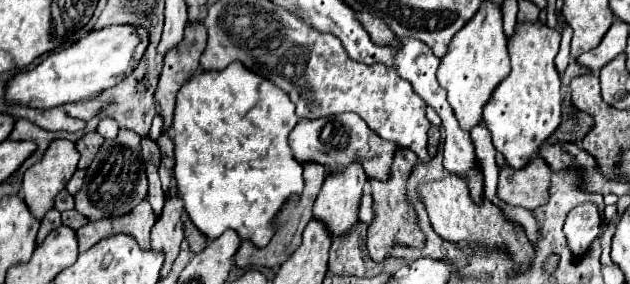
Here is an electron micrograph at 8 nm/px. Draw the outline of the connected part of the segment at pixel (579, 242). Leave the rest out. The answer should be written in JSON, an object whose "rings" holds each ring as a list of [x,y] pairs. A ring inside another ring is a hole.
{"rings":[[[583,203],[569,211],[563,231],[575,257],[581,257],[585,251],[589,251],[593,239],[599,235],[599,221],[599,211],[593,203]]]}

